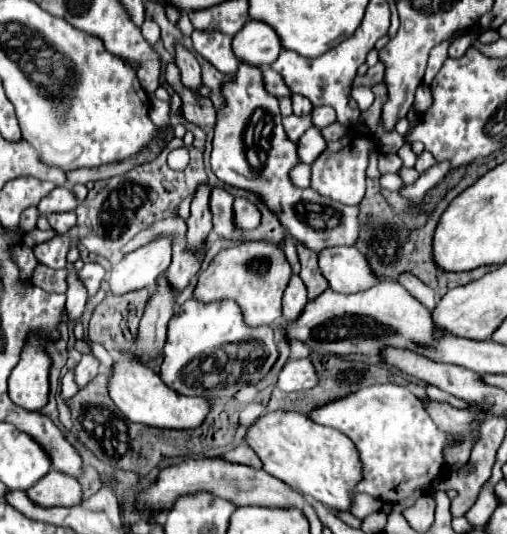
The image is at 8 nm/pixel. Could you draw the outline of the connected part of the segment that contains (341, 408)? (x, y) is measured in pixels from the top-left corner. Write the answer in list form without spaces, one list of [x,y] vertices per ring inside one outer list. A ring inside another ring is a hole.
[[[392,383],[366,387],[308,416],[320,425],[342,431],[354,441],[364,463],[364,479],[358,485],[360,493],[370,493],[384,503],[398,503],[414,489],[426,491],[444,473],[442,449],[450,443],[450,437],[436,429],[424,405],[406,387]]]

